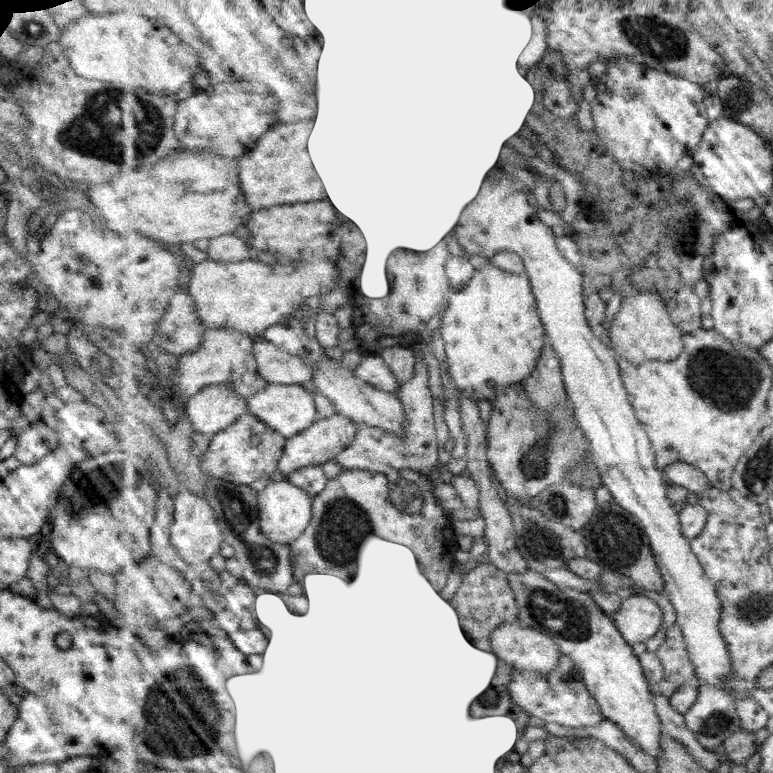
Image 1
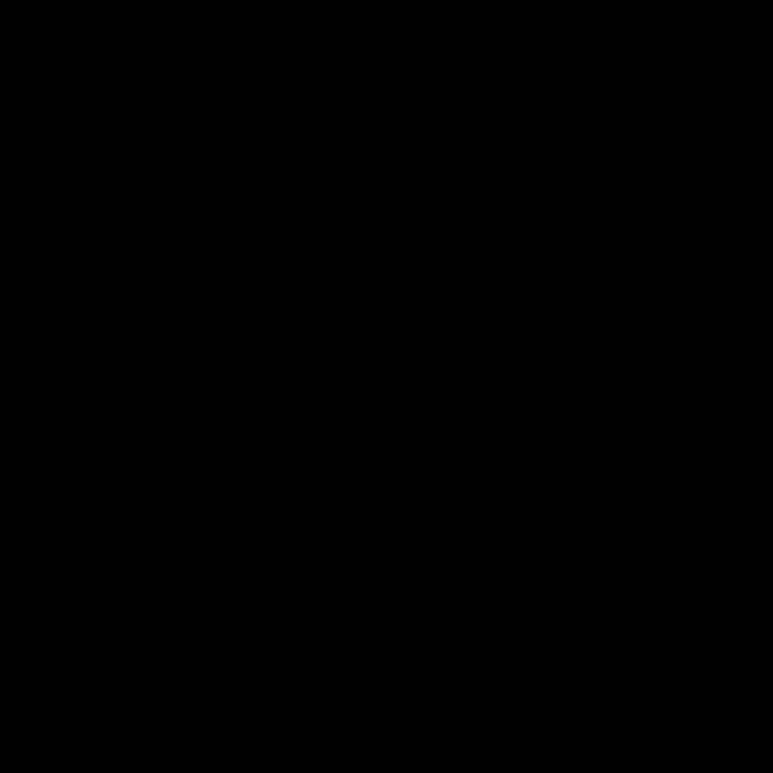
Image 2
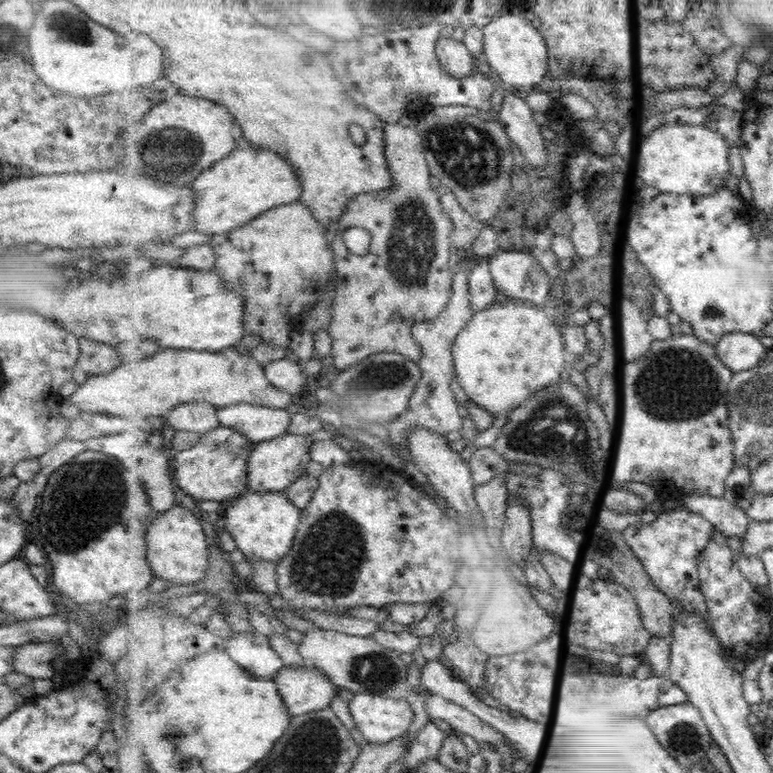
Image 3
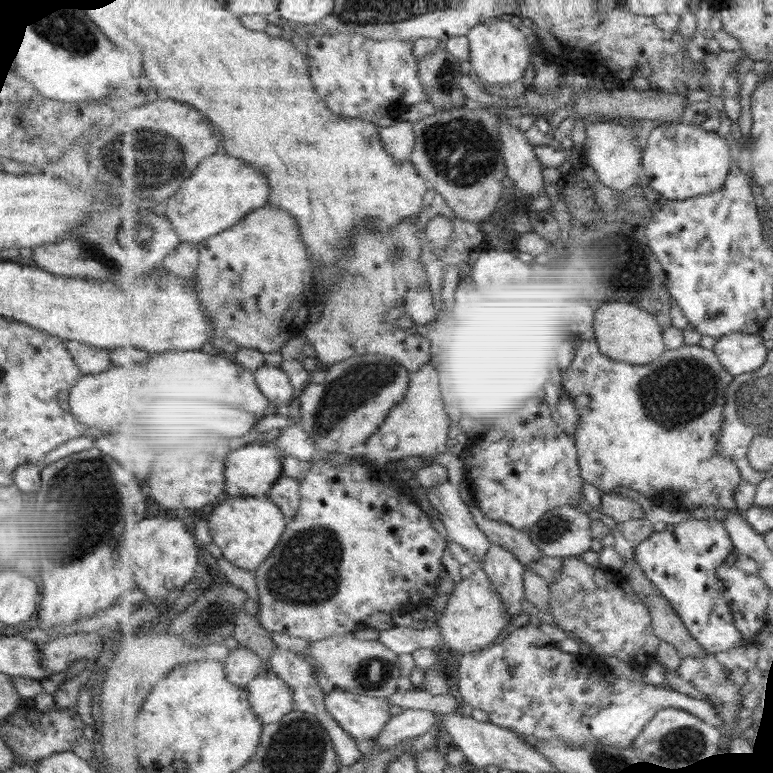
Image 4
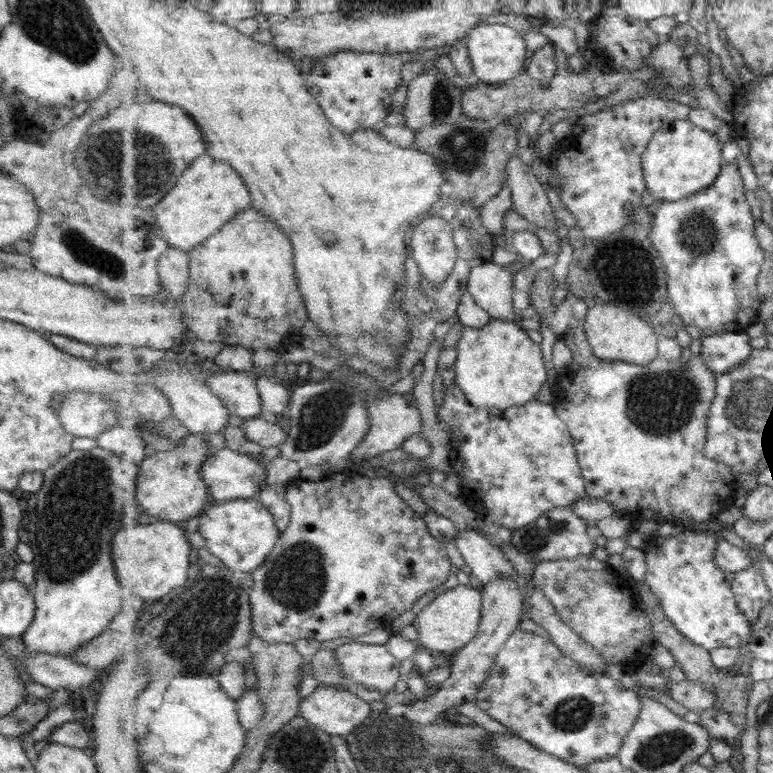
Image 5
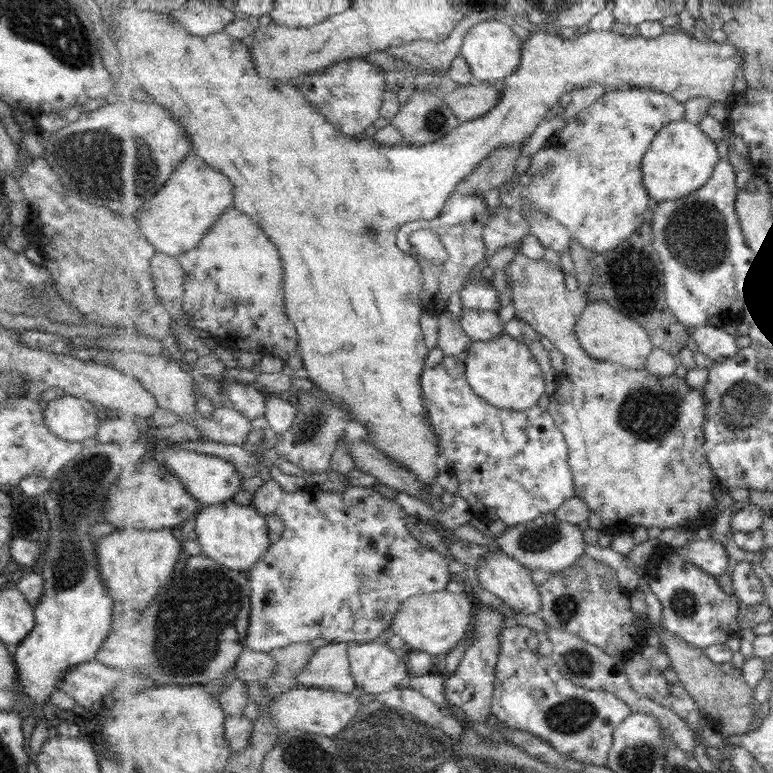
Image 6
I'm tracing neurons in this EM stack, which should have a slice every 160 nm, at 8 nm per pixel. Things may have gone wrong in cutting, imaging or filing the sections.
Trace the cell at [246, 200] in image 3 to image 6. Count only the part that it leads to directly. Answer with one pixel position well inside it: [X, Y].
[186, 209]

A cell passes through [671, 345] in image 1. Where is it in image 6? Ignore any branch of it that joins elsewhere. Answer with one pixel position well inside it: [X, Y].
[605, 333]

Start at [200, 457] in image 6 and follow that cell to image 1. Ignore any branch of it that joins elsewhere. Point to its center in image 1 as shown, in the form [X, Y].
[328, 437]

